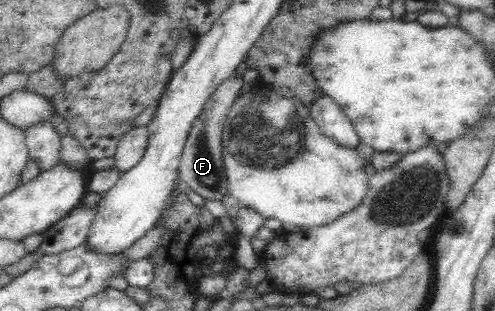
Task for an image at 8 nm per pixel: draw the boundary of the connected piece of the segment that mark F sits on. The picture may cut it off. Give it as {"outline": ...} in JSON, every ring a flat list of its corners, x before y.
{"outline":[[235,73,227,77,211,95,205,109,199,113,199,117,193,121,193,127,189,131,189,137,184,145,185,150,180,160,178,177,183,179,191,191,200,195,204,200,221,201,223,197,230,195,229,180,222,151,222,133,226,117,230,107,234,103,234,97,241,89,242,80]]}

